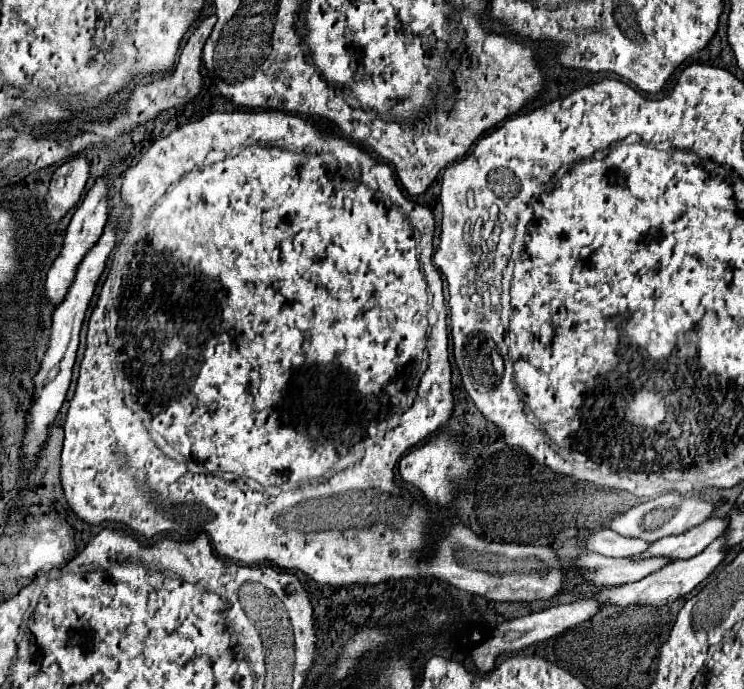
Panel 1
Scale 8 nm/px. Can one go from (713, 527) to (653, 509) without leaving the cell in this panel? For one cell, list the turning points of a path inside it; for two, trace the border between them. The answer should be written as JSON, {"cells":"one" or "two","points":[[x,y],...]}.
{"cells":"two","points":[[651,543],[661,540],[666,536],[689,532],[692,528],[702,524],[704,520],[710,517]]}

